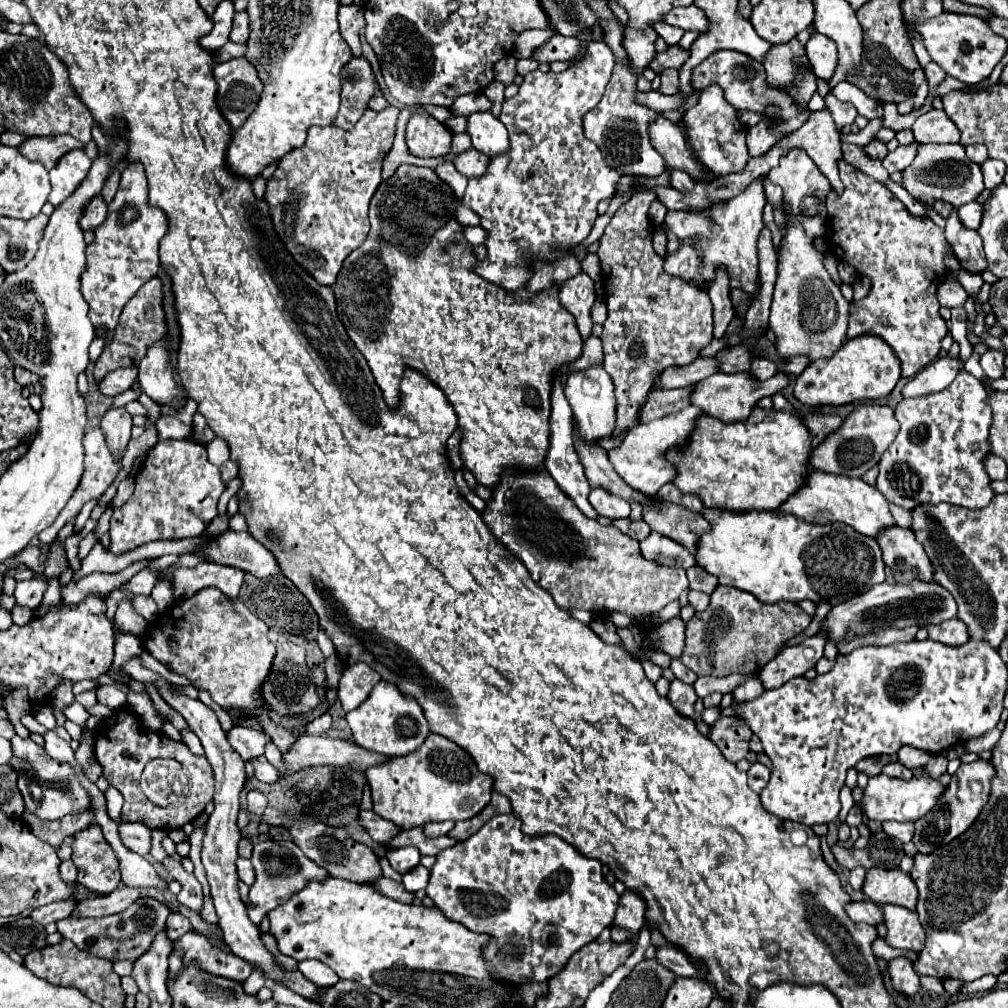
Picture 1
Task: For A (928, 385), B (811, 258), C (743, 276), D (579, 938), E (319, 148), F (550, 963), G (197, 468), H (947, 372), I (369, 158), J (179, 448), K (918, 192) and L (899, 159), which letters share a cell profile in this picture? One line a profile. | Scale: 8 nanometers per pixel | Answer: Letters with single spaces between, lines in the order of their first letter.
A H
B
C
D F
E I
G J
K
L

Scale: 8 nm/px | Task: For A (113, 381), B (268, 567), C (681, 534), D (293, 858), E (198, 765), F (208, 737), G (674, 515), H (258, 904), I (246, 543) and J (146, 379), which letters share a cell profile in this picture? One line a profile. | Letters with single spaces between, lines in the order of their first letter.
A
B I
C G
D H
E
F
J

